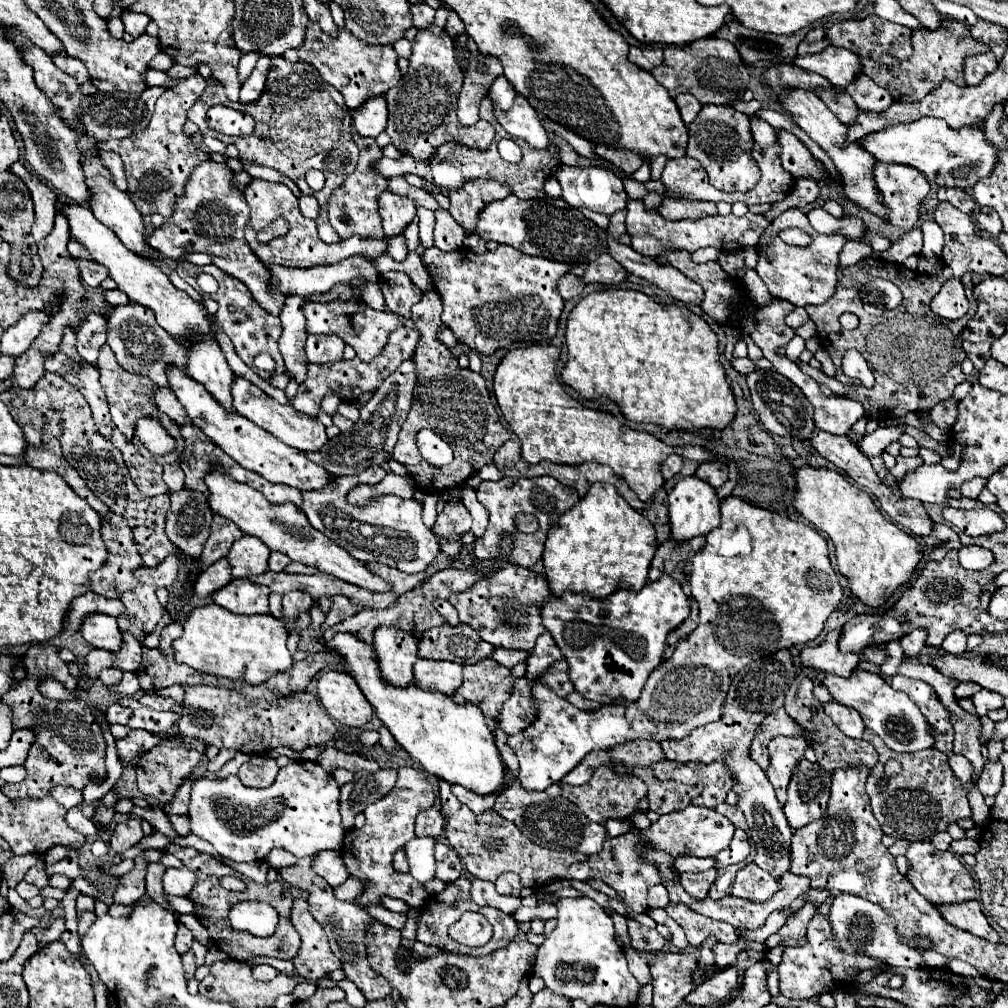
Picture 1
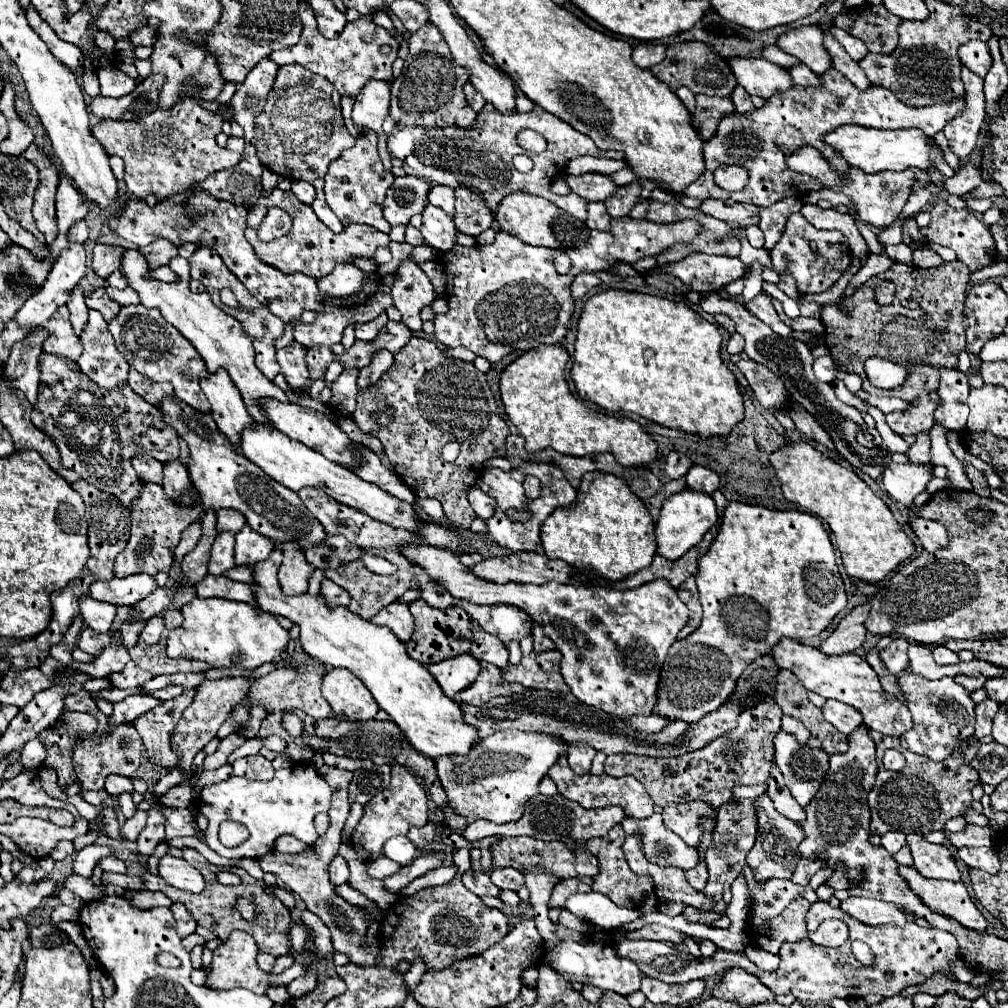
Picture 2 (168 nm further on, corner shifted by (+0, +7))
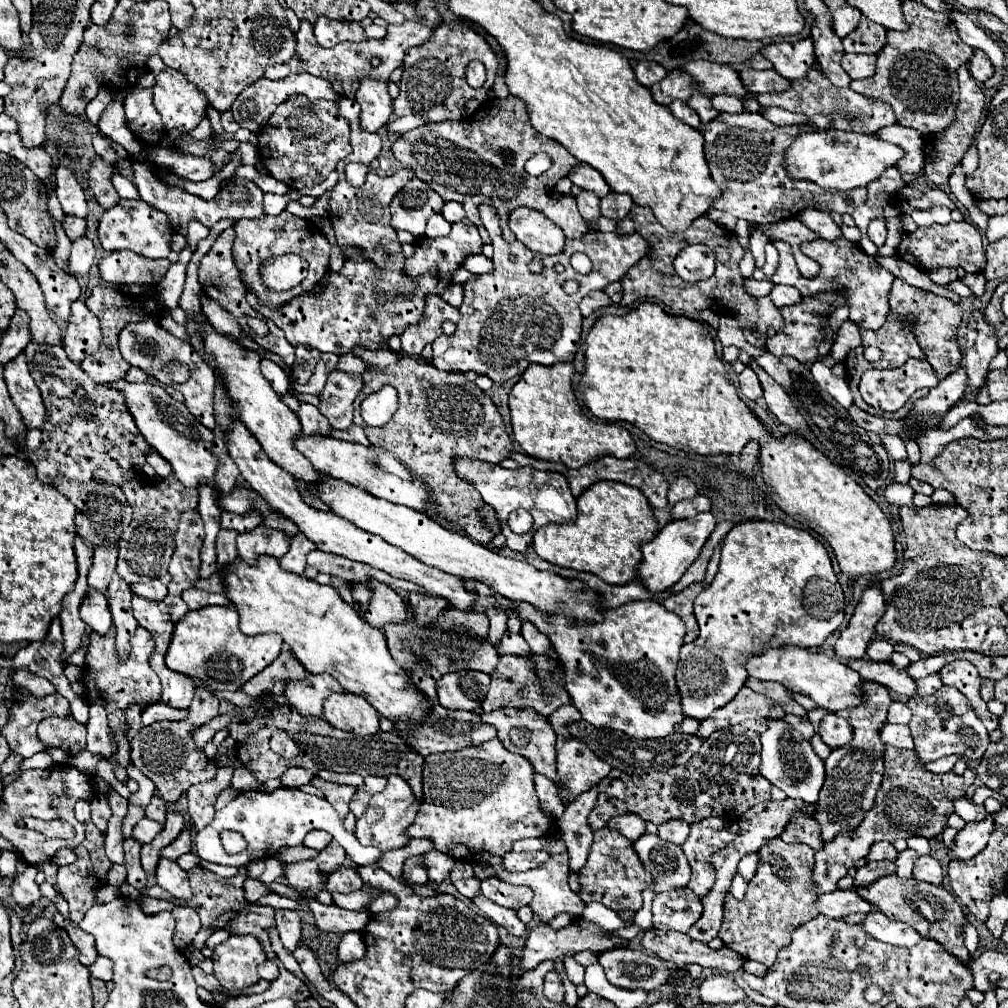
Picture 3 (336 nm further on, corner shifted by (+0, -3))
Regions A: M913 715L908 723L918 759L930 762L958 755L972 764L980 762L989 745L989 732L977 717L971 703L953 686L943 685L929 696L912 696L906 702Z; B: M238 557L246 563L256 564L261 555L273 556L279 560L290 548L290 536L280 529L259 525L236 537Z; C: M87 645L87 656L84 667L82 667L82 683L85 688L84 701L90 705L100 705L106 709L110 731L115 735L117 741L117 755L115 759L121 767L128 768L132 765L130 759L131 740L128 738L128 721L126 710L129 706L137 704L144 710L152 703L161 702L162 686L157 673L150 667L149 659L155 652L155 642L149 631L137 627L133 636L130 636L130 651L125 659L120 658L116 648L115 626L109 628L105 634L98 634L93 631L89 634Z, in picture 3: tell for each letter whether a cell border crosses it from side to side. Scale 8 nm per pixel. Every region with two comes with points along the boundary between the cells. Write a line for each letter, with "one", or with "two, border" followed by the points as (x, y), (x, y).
A: one
B: one
C: one

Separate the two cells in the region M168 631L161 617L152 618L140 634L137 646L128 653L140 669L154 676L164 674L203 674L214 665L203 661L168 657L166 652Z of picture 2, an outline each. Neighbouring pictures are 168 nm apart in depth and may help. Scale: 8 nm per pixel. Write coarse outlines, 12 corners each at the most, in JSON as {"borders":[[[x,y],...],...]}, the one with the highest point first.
{"borders":[[[161,617],[152,618],[140,640],[152,646],[166,630]],[[167,630],[152,646],[139,639],[128,652],[154,676],[203,674],[214,665],[168,657]]]}

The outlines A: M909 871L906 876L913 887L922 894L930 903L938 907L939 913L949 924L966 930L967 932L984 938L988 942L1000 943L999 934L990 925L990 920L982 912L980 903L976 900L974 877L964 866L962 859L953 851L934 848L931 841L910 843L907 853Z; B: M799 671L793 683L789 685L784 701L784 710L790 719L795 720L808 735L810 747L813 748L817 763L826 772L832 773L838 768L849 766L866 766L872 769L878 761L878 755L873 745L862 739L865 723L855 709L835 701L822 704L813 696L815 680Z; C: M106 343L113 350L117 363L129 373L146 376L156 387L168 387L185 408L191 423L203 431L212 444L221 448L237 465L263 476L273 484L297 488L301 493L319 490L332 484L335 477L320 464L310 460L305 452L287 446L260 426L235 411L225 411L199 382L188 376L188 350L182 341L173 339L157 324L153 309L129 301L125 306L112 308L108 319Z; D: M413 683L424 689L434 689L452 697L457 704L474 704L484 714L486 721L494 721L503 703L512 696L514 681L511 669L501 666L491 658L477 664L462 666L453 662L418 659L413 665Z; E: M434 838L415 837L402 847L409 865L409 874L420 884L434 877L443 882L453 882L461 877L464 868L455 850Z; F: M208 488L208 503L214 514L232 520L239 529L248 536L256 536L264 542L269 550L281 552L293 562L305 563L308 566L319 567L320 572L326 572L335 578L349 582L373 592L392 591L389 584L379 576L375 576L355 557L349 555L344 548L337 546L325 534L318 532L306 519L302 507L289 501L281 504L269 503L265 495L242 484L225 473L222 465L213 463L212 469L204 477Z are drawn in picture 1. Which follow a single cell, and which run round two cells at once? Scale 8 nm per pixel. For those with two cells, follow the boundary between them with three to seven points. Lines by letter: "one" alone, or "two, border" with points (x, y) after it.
A: two, border (975, 899), (966, 899), (963, 902), (940, 902), (933, 904)
B: two, border (822, 704), (824, 713), (846, 735), (861, 739)
C: two, border (187, 375), (179, 367), (170, 366), (167, 369), (168, 386)
D: two, border (462, 666), (463, 677), (452, 696)
E: two, border (435, 844), (433, 846), (434, 876)
F: one

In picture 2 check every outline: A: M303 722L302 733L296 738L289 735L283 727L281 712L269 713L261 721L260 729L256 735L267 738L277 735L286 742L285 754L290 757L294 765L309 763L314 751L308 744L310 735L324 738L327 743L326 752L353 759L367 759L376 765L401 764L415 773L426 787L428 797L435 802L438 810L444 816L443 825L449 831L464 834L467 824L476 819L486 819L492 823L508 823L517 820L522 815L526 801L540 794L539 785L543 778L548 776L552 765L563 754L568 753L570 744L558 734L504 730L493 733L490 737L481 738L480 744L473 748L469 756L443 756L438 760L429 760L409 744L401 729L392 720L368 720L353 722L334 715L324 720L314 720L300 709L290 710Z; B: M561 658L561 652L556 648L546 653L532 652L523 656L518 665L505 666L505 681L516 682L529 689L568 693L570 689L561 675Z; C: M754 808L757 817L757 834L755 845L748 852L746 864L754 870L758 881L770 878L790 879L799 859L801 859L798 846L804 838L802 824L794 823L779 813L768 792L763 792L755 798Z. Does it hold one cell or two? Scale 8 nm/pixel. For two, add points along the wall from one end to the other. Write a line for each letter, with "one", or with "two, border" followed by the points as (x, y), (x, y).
A: two, border (434, 760), (436, 774), (444, 789), (448, 803), (462, 814), (468, 823)
B: one
C: one

